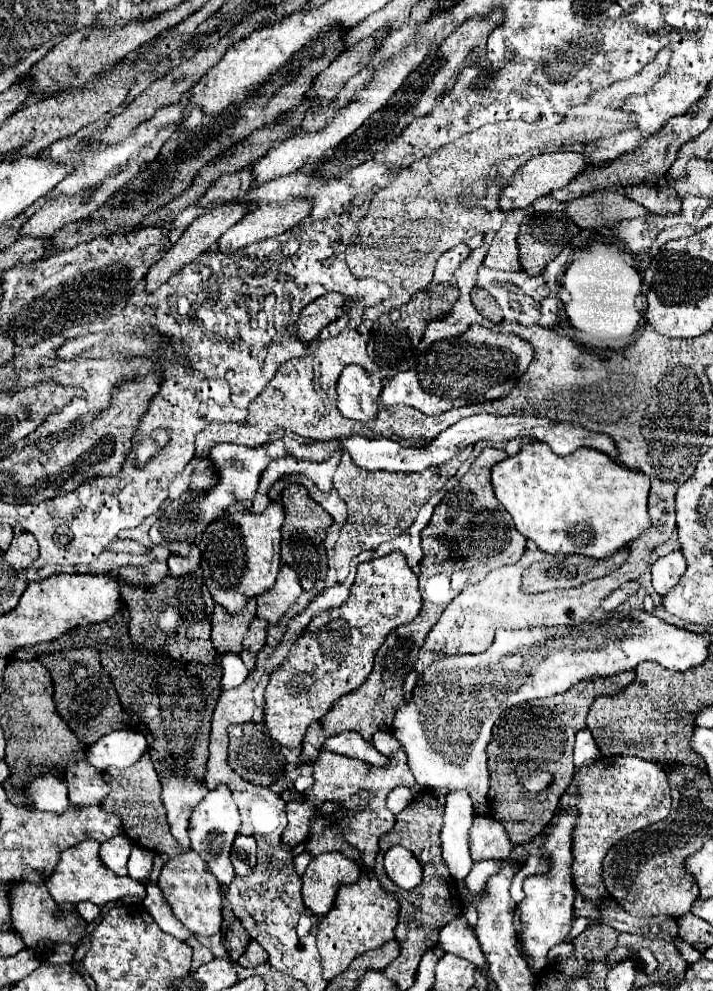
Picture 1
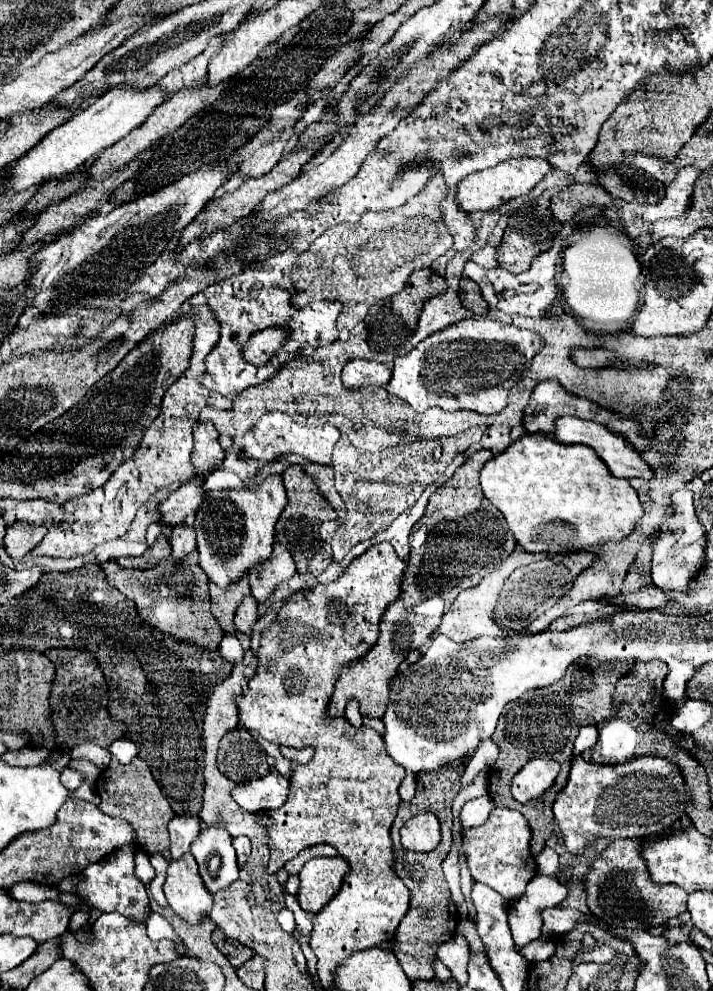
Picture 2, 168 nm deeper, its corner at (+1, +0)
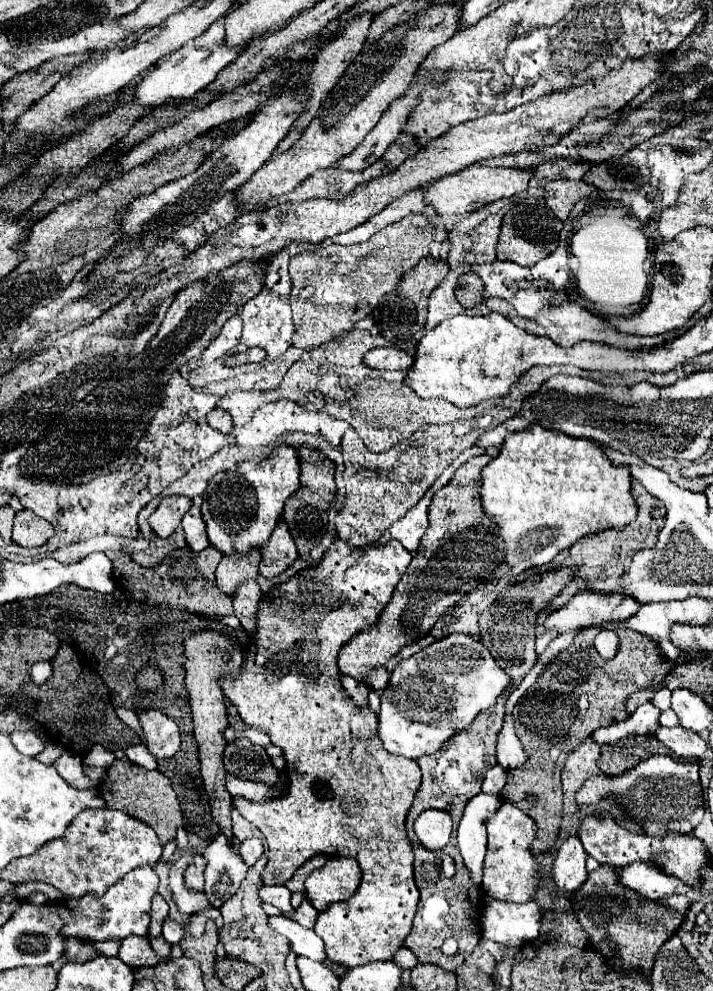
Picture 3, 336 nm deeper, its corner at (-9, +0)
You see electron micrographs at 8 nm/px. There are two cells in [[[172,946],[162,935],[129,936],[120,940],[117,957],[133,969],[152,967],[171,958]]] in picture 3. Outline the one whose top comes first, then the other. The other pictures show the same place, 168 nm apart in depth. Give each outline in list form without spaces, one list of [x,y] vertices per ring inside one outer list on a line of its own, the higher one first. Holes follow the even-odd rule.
[[[158,935],[158,937],[149,937],[150,948],[152,952],[156,954],[157,957],[163,960],[168,960],[171,958],[172,946],[170,943],[167,943],[166,939],[162,937],[162,935]]]
[[[129,936],[121,939],[117,957],[133,969],[152,967],[163,961],[152,952],[148,936]]]

